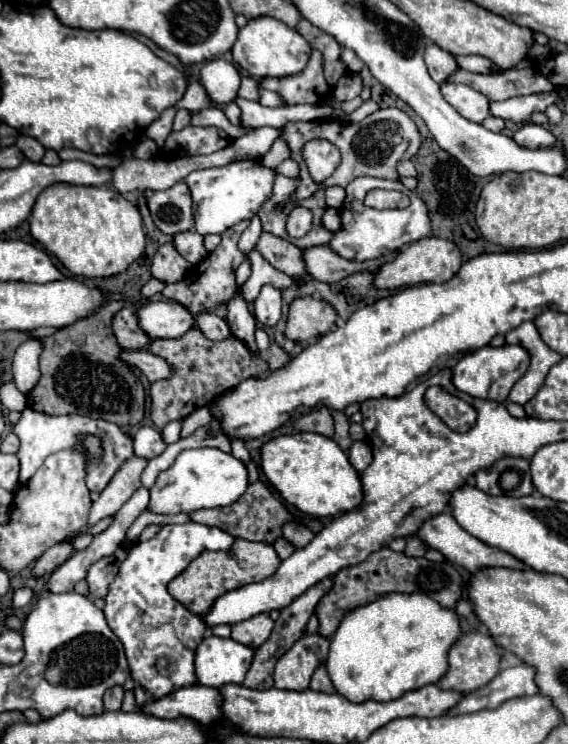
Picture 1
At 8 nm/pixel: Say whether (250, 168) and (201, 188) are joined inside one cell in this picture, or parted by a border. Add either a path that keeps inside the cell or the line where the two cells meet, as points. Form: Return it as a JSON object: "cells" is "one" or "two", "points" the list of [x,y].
{"cells":"one","points":[[203,189]]}

